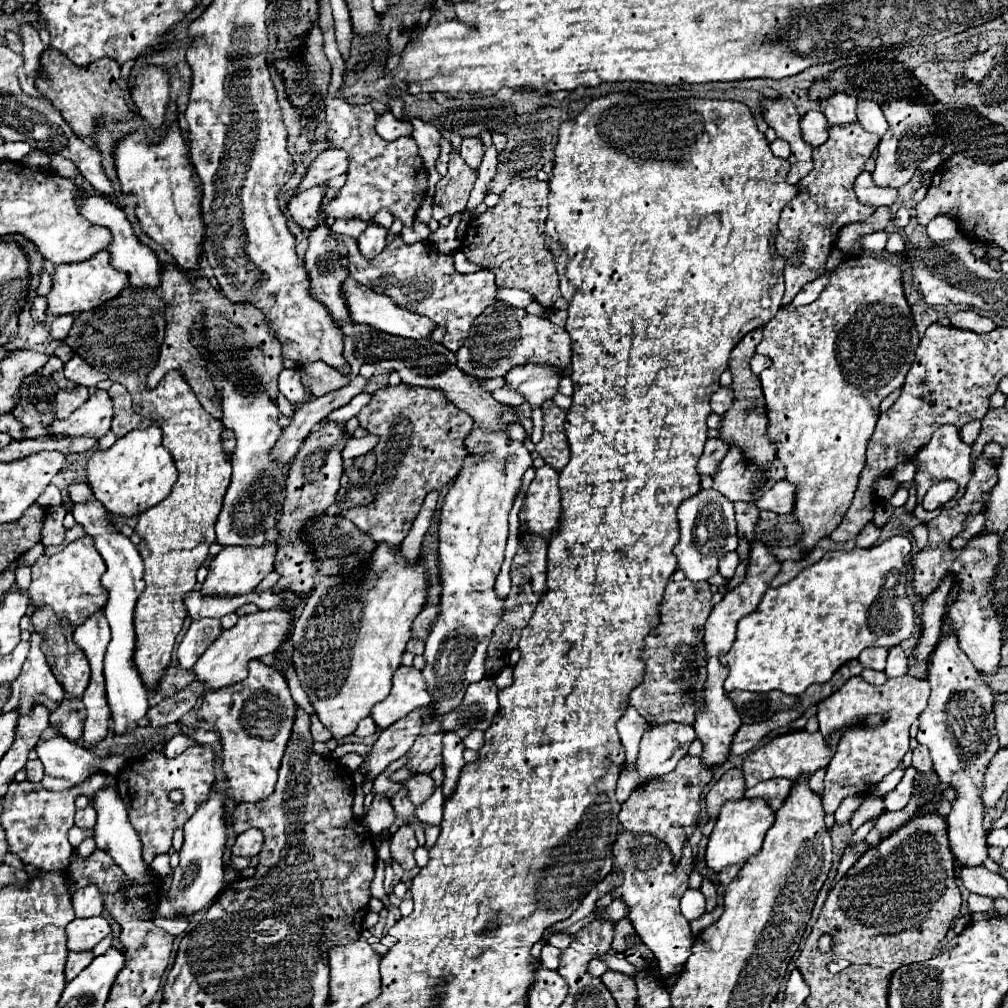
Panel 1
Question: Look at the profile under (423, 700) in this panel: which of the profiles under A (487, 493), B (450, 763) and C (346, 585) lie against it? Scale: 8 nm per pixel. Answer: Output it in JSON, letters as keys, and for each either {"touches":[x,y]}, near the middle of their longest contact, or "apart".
{"A":{"touches":[427,688]},"B":"apart","C":{"touches":[388,693]}}

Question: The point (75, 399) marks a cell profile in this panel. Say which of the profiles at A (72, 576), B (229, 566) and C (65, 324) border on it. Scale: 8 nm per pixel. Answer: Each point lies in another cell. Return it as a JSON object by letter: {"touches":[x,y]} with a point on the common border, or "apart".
{"A":"apart","B":"apart","C":"apart"}

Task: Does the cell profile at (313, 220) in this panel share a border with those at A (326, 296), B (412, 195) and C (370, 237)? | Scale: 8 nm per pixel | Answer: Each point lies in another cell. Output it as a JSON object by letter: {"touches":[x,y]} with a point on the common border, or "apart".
{"A":{"touches":[319,225]},"B":{"touches":[322,212]},"C":"apart"}

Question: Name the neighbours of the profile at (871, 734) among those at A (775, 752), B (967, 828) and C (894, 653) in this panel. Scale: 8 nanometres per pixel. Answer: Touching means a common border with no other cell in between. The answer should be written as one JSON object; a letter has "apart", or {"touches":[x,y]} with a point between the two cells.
{"A":{"touches":[833,752]},"B":{"touches":[928,697]},"C":{"touches":[898,676]}}

